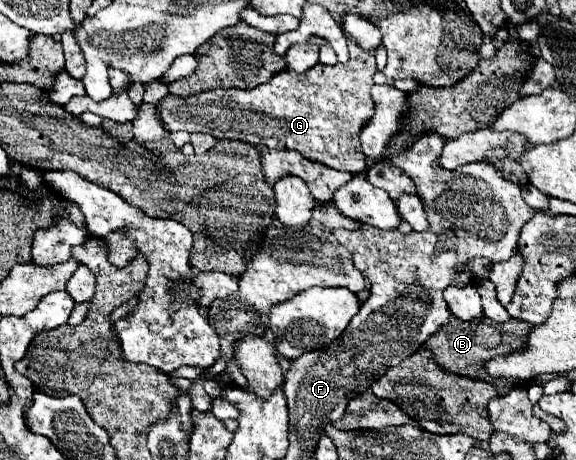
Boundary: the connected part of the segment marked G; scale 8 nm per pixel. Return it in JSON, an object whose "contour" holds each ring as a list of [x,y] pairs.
{"contour":[[[349,42],[349,56],[345,64],[317,64],[303,74],[287,68],[253,90],[217,88],[185,98],[167,94],[155,106],[157,116],[169,132],[205,132],[215,138],[235,138],[273,150],[297,150],[333,170],[359,174],[365,170],[359,130],[373,116],[369,90],[377,64],[373,54],[365,54],[353,42]]]}

